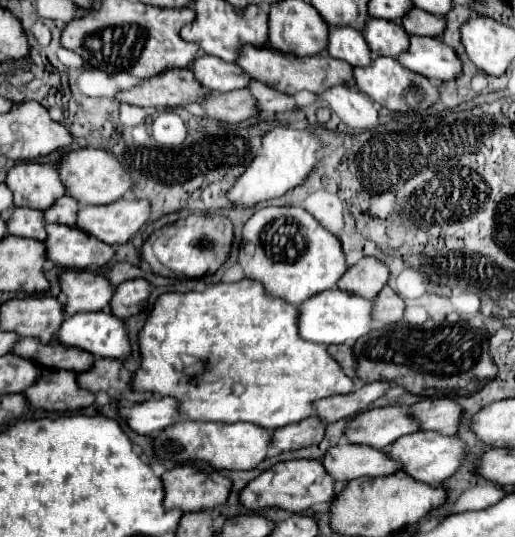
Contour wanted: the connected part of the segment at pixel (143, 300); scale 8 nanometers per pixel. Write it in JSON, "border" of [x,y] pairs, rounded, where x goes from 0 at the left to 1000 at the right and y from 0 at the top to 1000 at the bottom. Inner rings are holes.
{"border":[[[256,520],[225,534],[214,557],[214,583],[229,594],[249,594],[268,587],[287,568],[287,523]]]}

